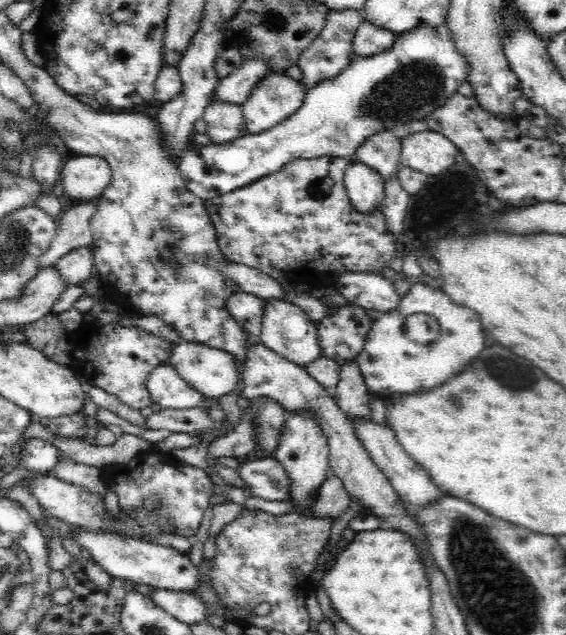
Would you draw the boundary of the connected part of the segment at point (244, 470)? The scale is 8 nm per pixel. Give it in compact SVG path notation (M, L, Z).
M262 457L240 465L237 473L248 487L247 495L264 500L291 501L292 484L287 470L275 457Z

